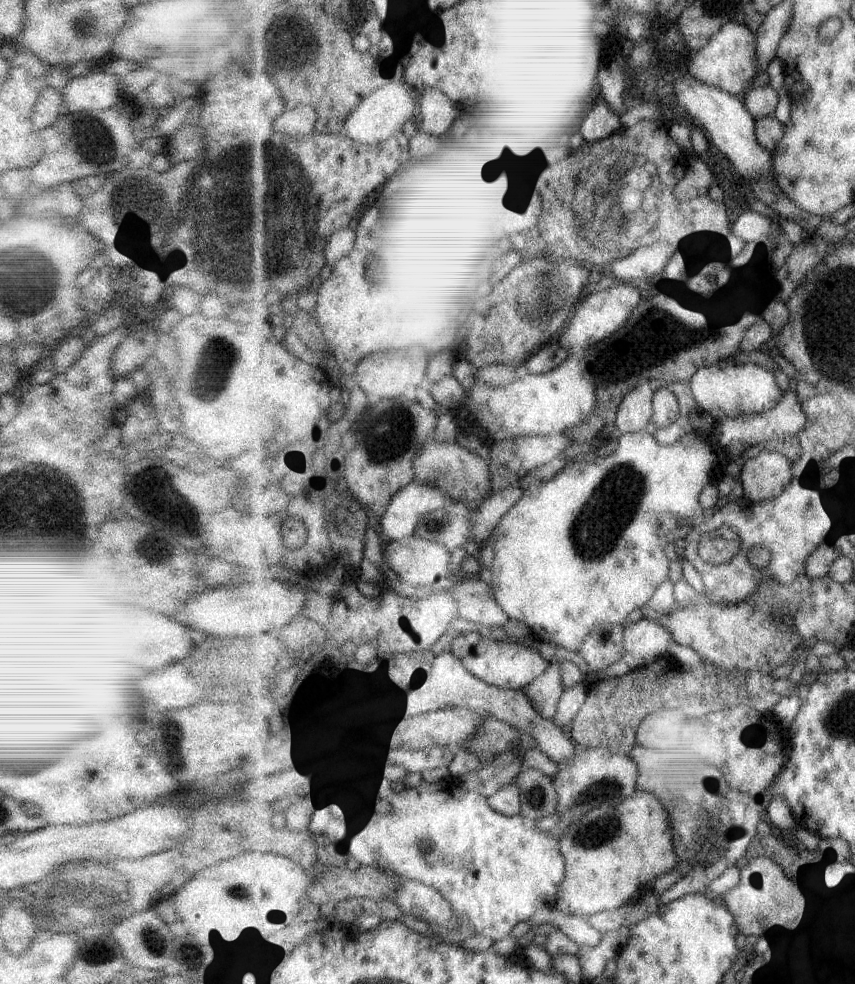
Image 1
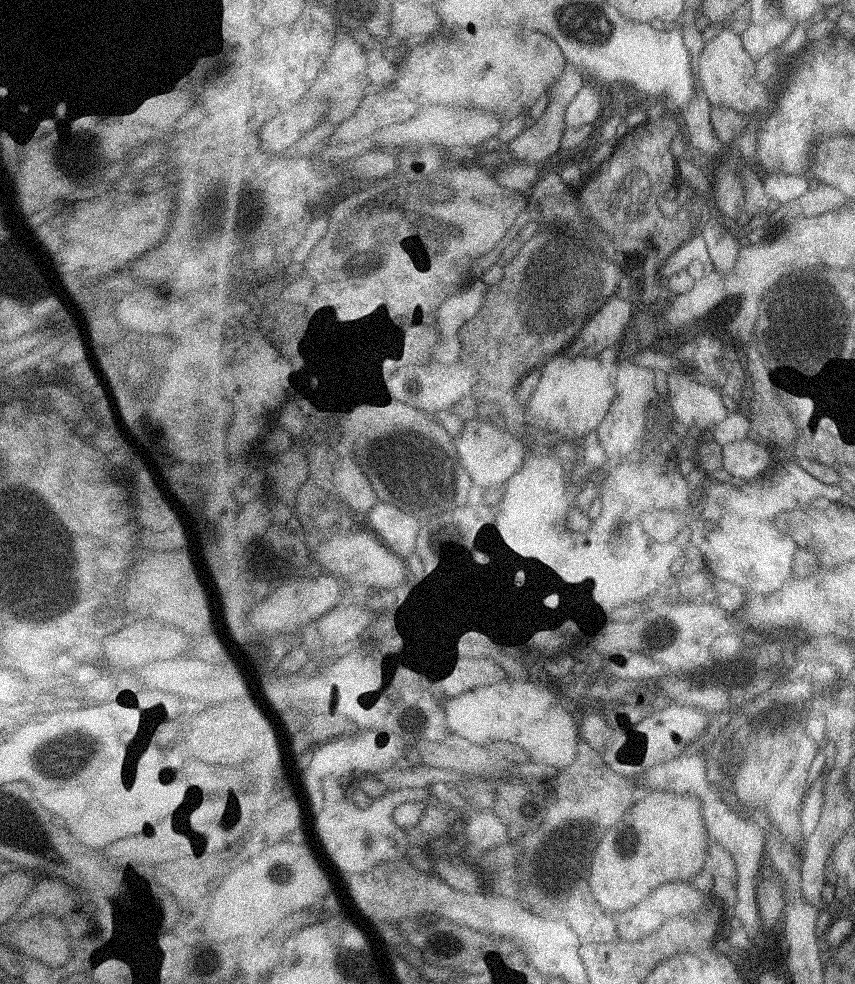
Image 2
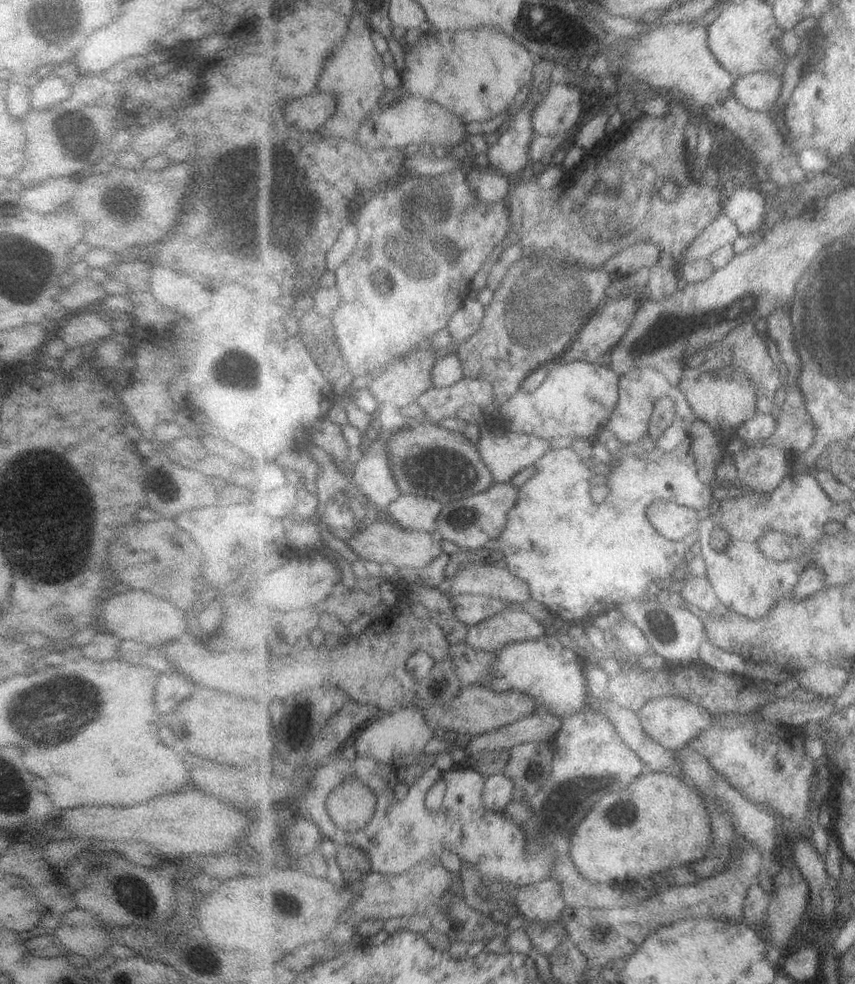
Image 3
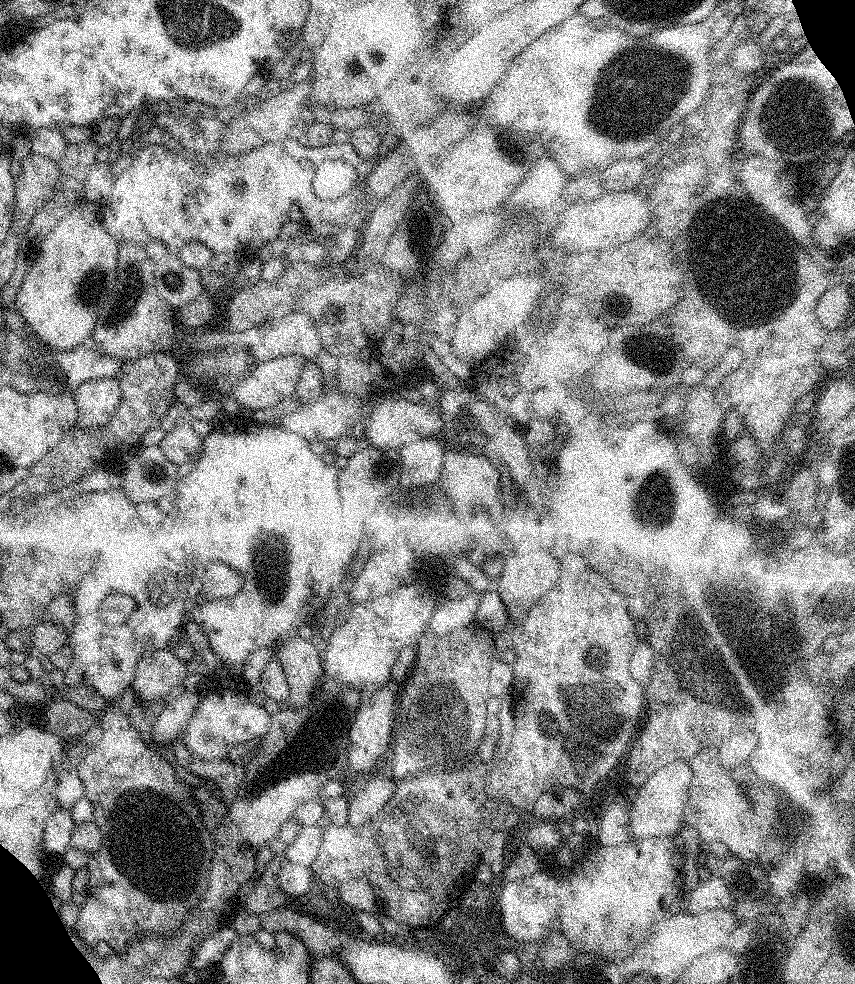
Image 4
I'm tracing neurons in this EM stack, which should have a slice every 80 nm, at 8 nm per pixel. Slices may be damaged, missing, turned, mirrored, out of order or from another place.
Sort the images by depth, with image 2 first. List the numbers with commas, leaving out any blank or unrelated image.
2, 3, 4, 1

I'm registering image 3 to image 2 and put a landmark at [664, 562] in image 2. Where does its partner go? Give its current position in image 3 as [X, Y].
[671, 560]

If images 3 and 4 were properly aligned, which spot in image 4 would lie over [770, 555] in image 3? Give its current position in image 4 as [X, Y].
[113, 601]

